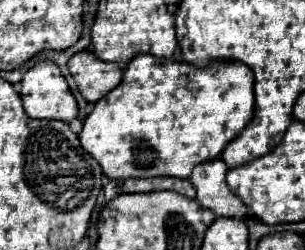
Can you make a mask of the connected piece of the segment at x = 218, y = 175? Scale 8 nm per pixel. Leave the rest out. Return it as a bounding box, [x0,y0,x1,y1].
[190,160,248,218]

